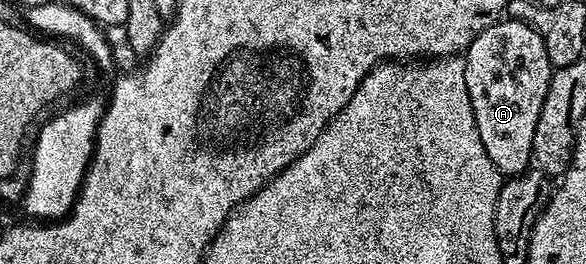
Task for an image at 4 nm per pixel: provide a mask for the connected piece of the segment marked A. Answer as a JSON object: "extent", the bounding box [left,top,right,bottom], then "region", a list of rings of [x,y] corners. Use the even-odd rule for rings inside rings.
{"extent":[462,18,554,176],"region":[[[501,18],[470,42],[462,59],[478,138],[482,138],[490,162],[501,174],[517,176],[533,163],[534,129],[554,71],[546,46],[542,46],[542,38],[528,24]]]}

